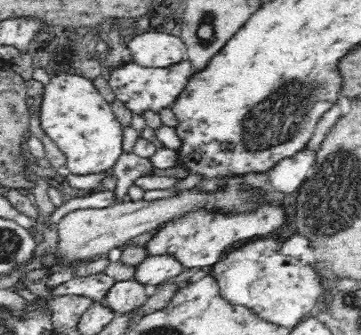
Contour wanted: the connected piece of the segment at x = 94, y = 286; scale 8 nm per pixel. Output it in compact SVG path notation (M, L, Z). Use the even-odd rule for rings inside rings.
M106 271L88 276L73 277L71 280L61 283L49 290L52 294L71 294L85 296L95 302L103 301L116 280Z

